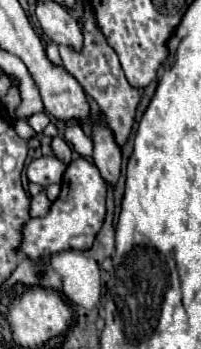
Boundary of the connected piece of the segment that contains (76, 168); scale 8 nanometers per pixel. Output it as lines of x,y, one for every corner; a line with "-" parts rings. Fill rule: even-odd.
77,157
67,165
67,171
61,181
61,193
51,203
47,215
29,219
23,227
23,239
19,245
19,253
29,257
31,261
49,259
61,251
87,251
91,249
95,235
103,227
105,221
105,199
107,199
107,183
97,171
97,167
85,157

